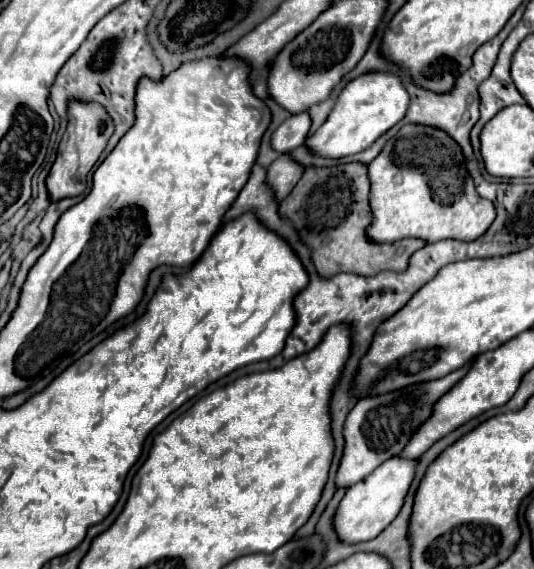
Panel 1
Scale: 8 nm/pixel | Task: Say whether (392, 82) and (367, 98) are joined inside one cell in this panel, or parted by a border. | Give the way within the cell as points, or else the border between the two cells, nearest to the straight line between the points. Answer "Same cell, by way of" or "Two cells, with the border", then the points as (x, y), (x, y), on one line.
Same cell, by way of (392, 81), (371, 87)

